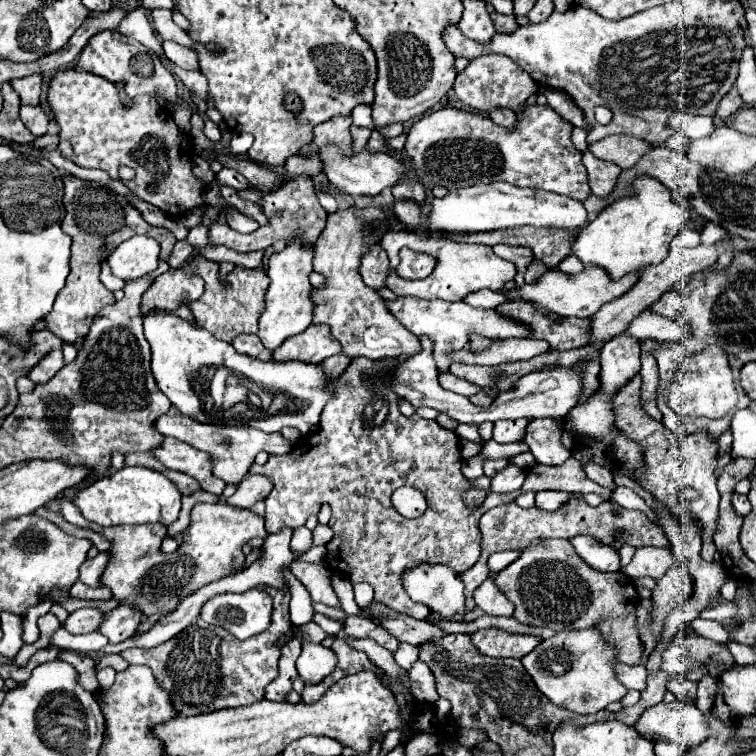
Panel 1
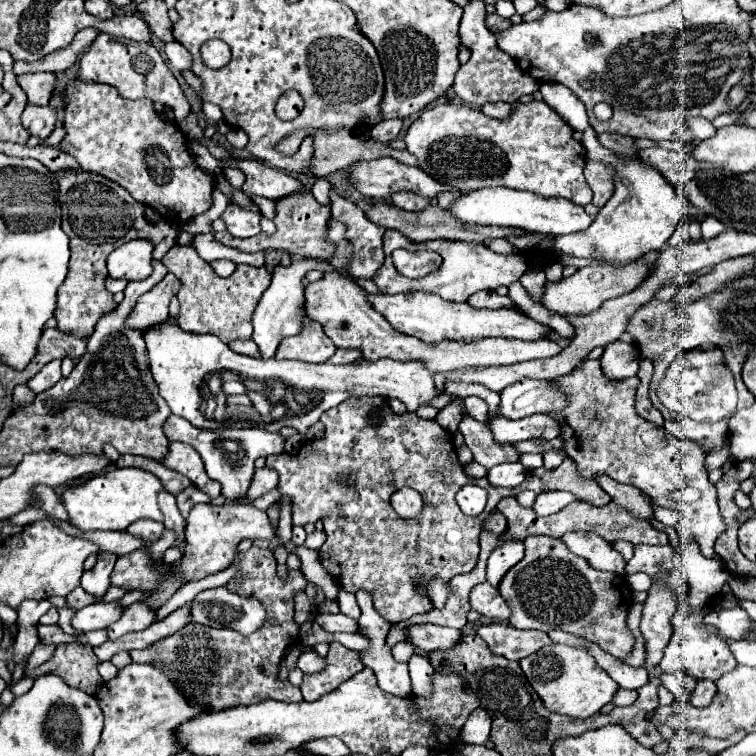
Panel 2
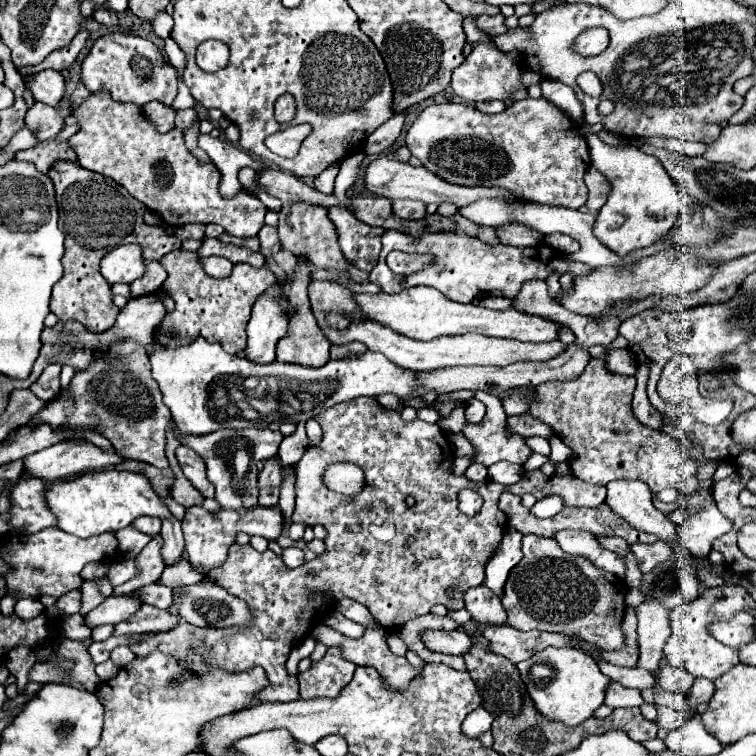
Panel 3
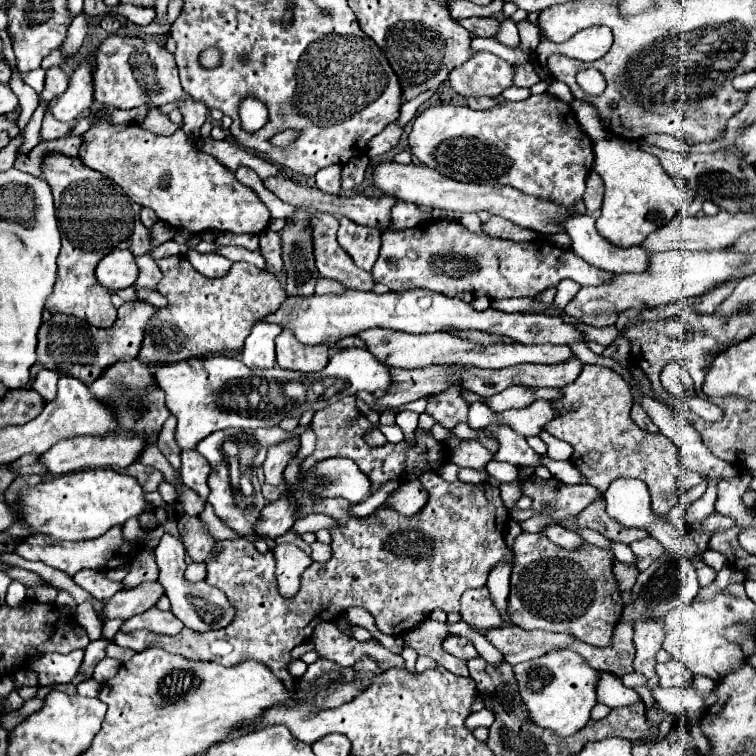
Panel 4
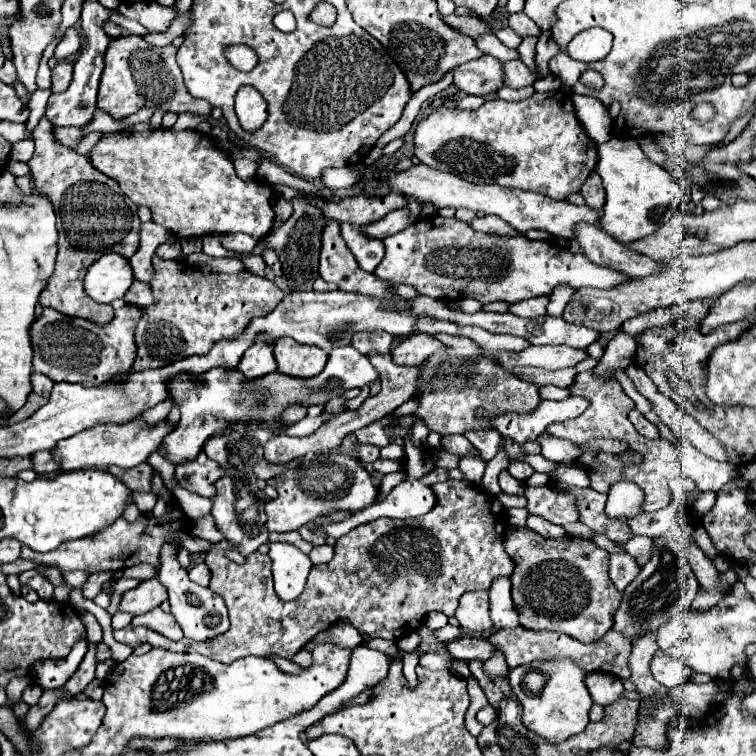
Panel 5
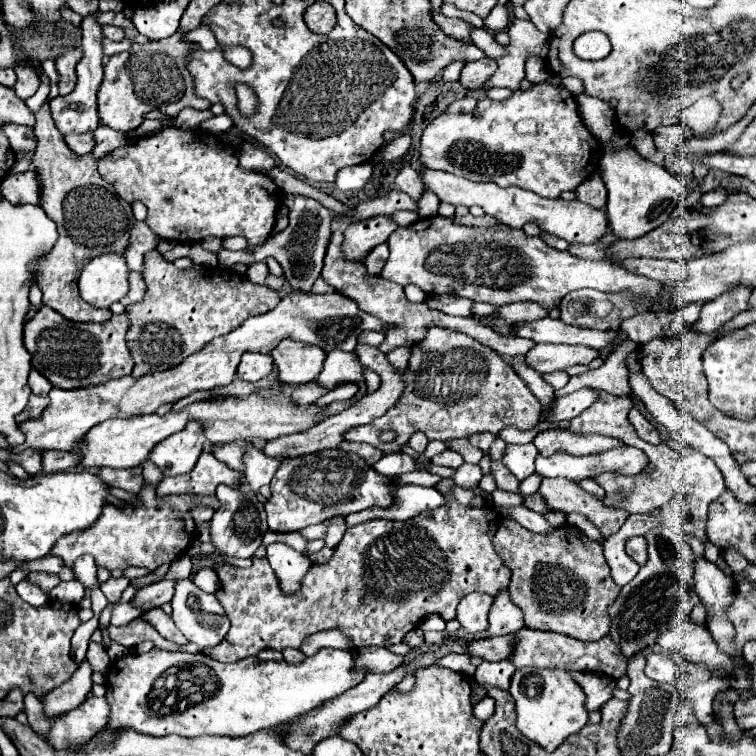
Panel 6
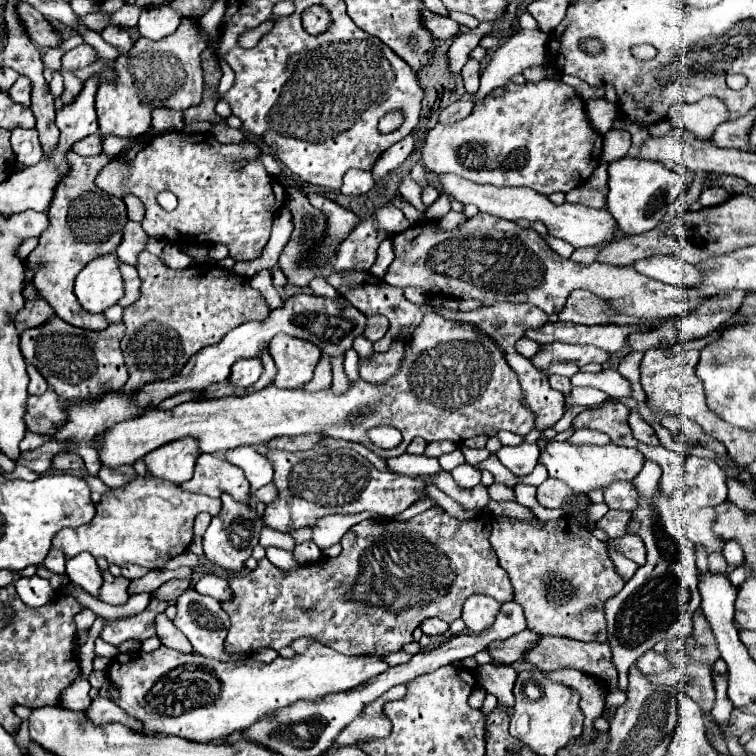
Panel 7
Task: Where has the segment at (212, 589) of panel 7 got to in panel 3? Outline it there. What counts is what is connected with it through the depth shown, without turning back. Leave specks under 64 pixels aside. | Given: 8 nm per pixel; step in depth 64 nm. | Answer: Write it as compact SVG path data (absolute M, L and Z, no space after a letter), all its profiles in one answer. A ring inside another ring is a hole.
M182 558L178 564L168 566L160 578L160 584L164 586L188 586L188 584L196 584L200 582L204 576L202 572L196 572L196 568L192 568L192 564L188 564L186 558Z

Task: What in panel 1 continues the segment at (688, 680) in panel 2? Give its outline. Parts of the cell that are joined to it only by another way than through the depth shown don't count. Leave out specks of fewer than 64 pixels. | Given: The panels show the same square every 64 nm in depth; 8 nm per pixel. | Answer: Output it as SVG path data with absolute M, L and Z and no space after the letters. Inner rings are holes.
M674 676L668 680L668 690L686 704L694 704L696 700L696 682L686 676Z

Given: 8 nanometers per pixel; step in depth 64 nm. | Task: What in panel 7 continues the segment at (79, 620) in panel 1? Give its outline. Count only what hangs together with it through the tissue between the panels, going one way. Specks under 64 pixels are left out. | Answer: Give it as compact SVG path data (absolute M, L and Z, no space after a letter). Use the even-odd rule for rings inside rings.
M188 576L188 578L172 578L172 580L166 582L164 586L160 586L160 588L152 594L152 598L174 600L174 598L180 596L180 592L186 592L188 588L192 588L192 584L194 584L192 576Z

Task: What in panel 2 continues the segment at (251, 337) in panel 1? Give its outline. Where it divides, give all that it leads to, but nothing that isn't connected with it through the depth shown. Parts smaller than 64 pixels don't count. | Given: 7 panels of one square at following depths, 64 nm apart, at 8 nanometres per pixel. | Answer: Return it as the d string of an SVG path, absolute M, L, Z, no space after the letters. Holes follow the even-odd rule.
M236 340L232 342L232 344L229 344L229 346L236 353L246 354L246 356L254 356L254 358L258 358L258 350L254 348L256 344L254 344L252 340Z

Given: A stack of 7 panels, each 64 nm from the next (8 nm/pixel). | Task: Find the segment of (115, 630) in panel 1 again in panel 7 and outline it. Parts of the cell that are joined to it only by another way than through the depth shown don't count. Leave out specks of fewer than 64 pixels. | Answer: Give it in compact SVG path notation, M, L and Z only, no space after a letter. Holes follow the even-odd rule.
M160 614L156 618L156 632L158 632L158 638L162 640L162 644L166 644L168 648L172 648L176 652L184 652L184 654L194 652L192 644L188 644L188 638L166 618L166 614Z

